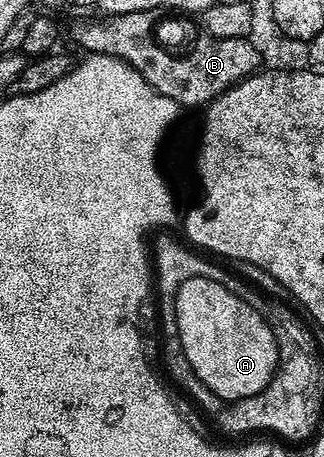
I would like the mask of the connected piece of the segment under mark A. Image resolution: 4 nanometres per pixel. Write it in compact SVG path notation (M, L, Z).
M186 278L176 291L177 337L194 374L225 402L250 398L272 381L280 362L272 327L239 291L210 278Z

